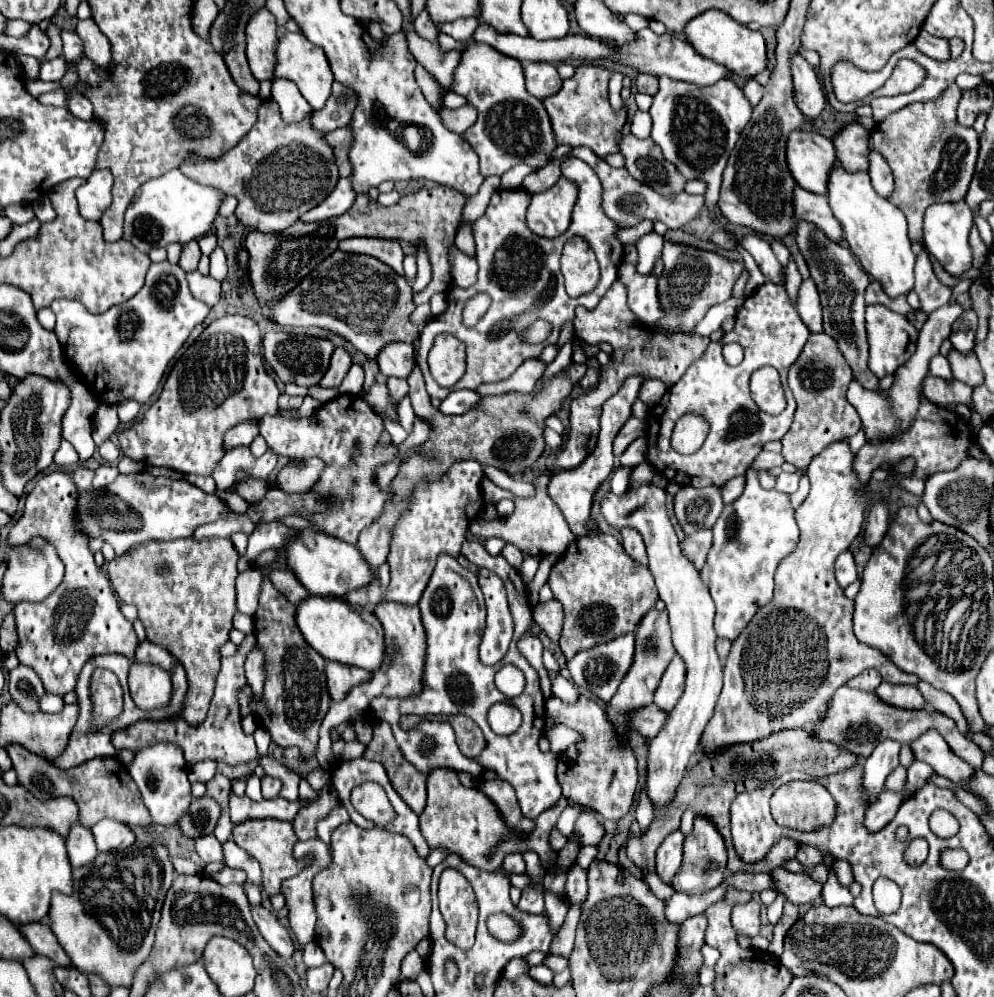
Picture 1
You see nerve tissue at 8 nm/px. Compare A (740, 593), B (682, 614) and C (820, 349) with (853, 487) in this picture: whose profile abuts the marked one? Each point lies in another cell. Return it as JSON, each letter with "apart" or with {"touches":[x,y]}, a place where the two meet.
{"A":{"touches":[773,577]},"B":{"touches":[713,709]},"C":{"touches":[824,449]}}

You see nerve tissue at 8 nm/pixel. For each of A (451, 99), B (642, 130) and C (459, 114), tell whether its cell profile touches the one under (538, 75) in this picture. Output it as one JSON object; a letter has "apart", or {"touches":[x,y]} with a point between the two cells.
{"A":"apart","B":"apart","C":"apart"}

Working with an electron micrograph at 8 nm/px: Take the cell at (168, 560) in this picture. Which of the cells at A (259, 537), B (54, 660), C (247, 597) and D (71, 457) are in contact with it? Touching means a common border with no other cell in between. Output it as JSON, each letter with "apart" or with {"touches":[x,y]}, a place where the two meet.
{"A":{"touches":[236,565]},"B":{"touches":[111,586]},"C":{"touches":[235,593]},"D":"apart"}

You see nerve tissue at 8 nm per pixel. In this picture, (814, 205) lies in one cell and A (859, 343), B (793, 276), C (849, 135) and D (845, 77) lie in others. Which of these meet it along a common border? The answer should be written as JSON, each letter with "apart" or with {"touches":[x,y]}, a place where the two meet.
{"A":{"touches":[820,230]},"B":"apart","C":"apart","D":"apart"}

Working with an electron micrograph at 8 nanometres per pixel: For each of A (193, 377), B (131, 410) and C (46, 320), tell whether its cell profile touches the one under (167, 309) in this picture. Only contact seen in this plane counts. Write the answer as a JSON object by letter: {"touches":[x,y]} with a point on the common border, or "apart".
{"A":{"touches":[162,379]},"B":{"touches":[129,398]},"C":{"touches":[55,318]}}

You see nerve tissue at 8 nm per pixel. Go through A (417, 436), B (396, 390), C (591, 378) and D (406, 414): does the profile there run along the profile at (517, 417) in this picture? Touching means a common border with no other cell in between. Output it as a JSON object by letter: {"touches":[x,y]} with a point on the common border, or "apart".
{"A":{"touches":[431,427]},"B":{"touches":[407,385]},"C":{"touches":[583,376]},"D":{"touches":[411,404]}}

